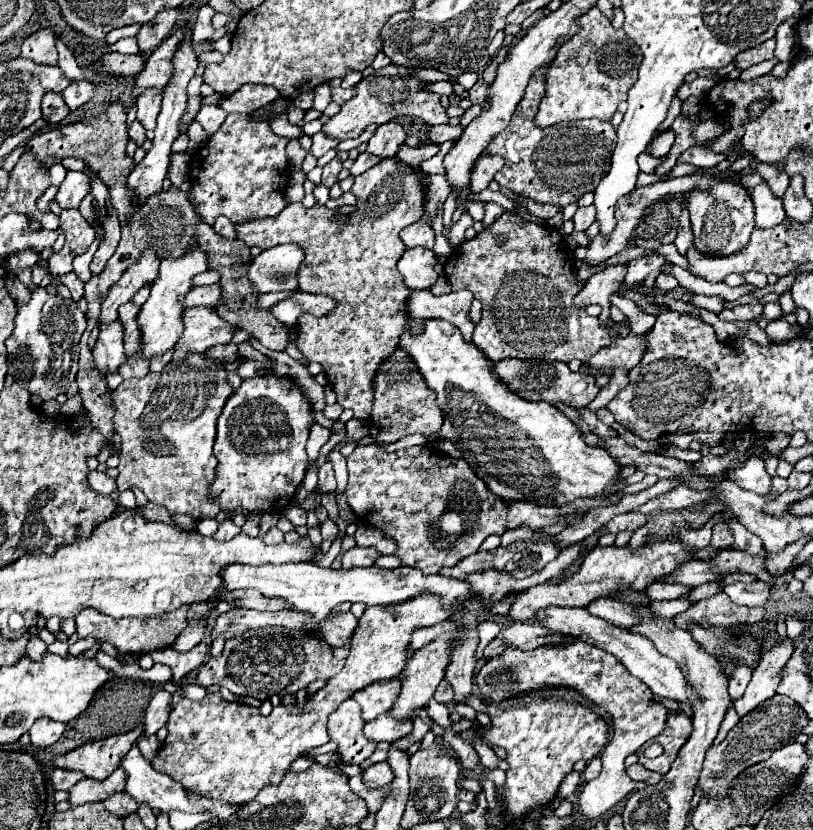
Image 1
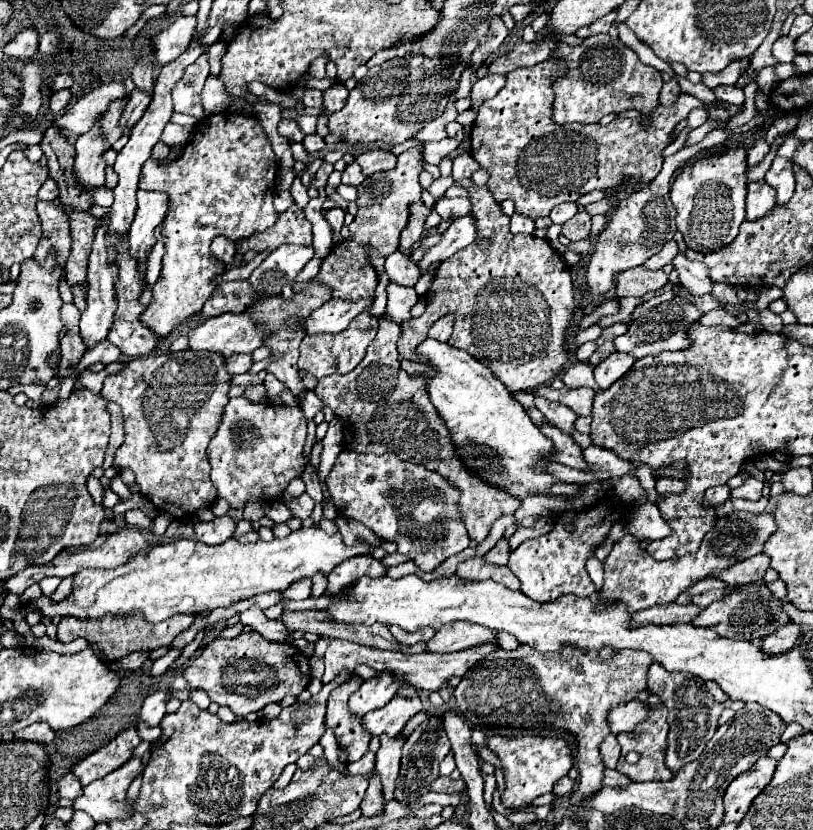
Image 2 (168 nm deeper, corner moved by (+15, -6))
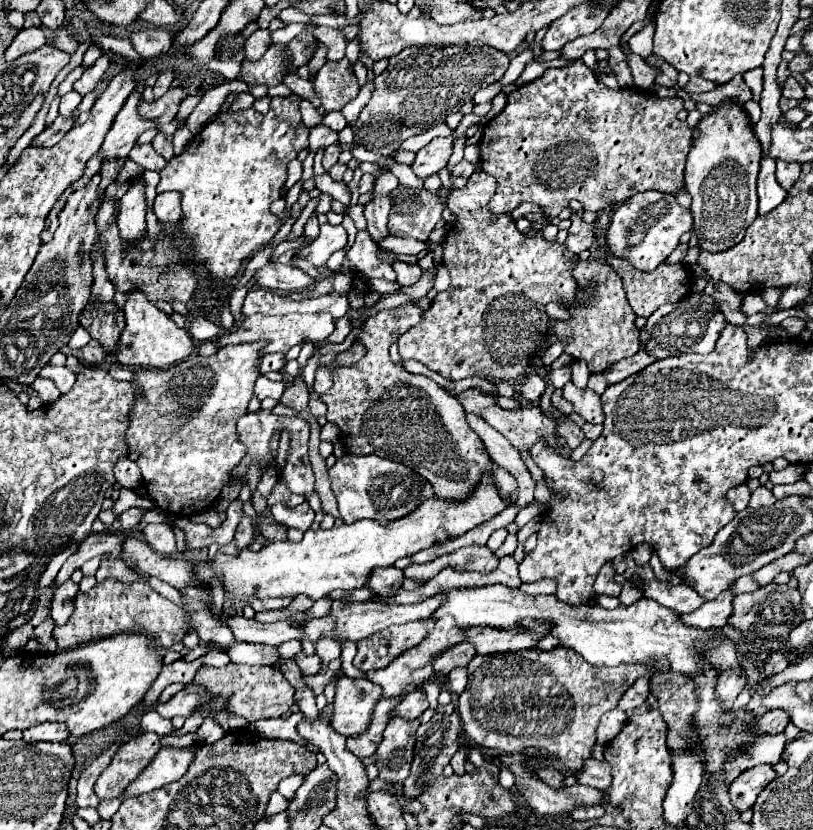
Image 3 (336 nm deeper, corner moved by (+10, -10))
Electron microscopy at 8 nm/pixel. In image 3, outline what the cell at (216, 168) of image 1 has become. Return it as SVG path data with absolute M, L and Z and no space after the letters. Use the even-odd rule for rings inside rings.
M290 94L286 98L272 98L272 108L264 116L254 108L238 112L222 108L218 116L192 138L190 148L178 158L172 158L160 172L162 178L158 188L182 192L182 230L184 238L194 250L194 264L198 268L206 268L210 278L216 282L234 278L244 260L248 260L256 250L264 248L280 228L280 220L270 212L270 204L280 198L282 184L286 182L288 162L296 158L300 150L308 148L308 128L302 124L298 104L300 98Z

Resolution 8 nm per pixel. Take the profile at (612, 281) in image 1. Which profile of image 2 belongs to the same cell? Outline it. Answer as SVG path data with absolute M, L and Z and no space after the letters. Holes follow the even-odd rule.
M757 116L753 122L749 122L747 126L743 128L737 128L733 132L723 132L723 130L713 130L709 132L699 144L691 146L691 148L681 148L677 154L669 156L663 160L663 168L661 168L661 174L645 188L645 190L639 190L639 192L633 192L629 194L627 198L623 198L617 206L617 210L613 212L611 220L607 222L607 226L603 228L603 232L599 234L599 240L597 240L597 246L595 246L595 254L591 256L591 262L587 266L587 290L595 296L603 296L607 294L613 284L615 284L615 278L617 274L629 270L629 268L635 268L635 266L641 266L647 258L651 258L653 254L657 254L667 242L673 240L675 232L677 232L677 226L675 226L675 208L669 200L669 182L671 182L671 176L673 172L683 166L683 162L691 160L691 158L697 158L699 150L709 150L717 144L723 144L727 138L739 134L739 132L745 132L749 128L755 128L759 124L761 116Z

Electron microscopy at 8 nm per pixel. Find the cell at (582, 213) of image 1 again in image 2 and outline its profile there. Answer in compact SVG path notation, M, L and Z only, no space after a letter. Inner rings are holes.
M577 212L573 218L569 218L565 224L563 224L563 230L561 234L567 236L571 242L575 240L583 240L589 236L589 230L591 230L591 216L589 212Z

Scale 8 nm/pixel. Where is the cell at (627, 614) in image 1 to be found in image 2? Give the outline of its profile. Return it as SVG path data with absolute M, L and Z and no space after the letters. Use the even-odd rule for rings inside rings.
M661 604L657 608L647 608L643 612L633 612L629 624L679 624L679 622L691 622L701 612L695 604Z

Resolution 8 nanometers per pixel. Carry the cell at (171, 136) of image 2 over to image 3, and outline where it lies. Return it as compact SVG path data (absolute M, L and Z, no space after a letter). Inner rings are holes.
M160 132L154 140L152 140L152 146L154 146L154 150L166 160L166 162L170 162L172 158L174 158L174 148L172 148L172 142L168 140L168 136L164 134L164 132Z

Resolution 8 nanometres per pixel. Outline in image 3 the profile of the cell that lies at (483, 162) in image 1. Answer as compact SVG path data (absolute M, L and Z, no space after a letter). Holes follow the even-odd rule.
M462 160L460 164L456 164L456 166L450 170L450 174L452 174L452 176L464 176L464 178L470 178L474 170L476 170L474 164L470 164L468 160Z

